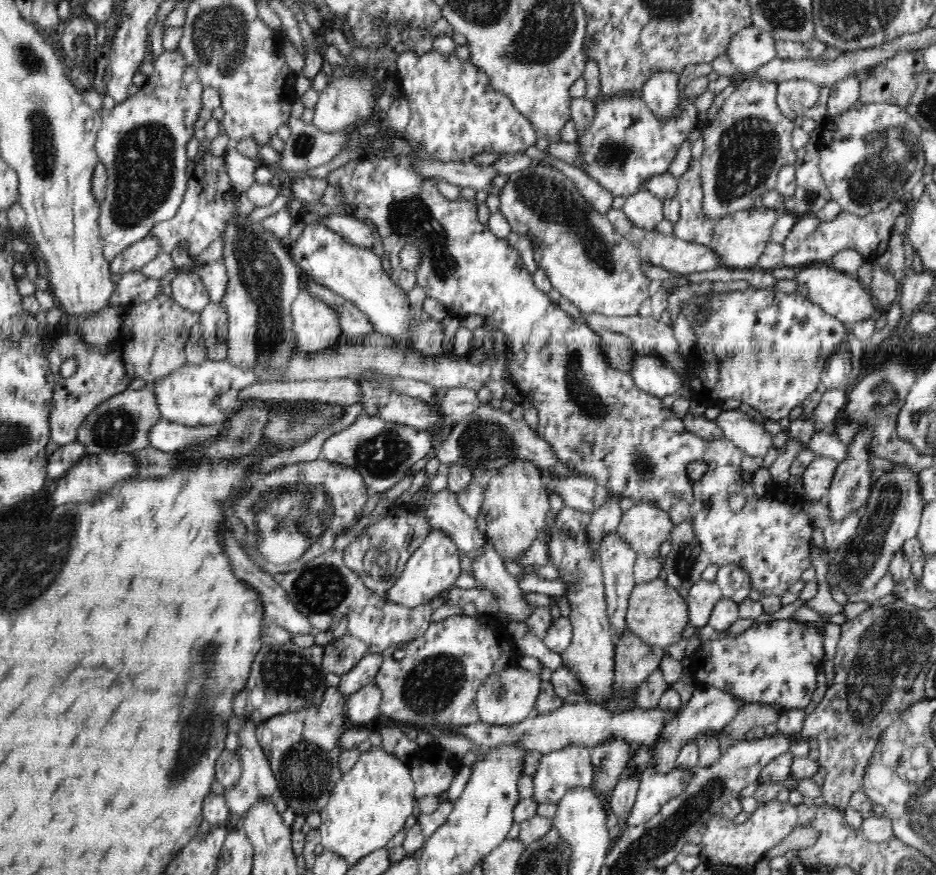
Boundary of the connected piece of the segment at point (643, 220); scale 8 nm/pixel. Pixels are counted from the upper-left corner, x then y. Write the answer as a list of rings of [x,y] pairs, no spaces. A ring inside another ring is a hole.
[[[643,189],[627,196],[621,209],[632,224],[644,230],[654,230],[663,219],[663,201]]]

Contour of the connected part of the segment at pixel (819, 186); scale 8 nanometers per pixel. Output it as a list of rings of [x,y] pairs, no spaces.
[[[812,143],[796,150],[793,164],[796,177],[793,213],[798,216],[814,216],[831,199],[819,168],[820,152]]]

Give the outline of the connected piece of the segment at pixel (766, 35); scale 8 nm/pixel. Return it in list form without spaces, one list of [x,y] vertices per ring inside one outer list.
[[[752,24],[736,32],[728,46],[727,56],[740,72],[755,73],[777,57],[775,39],[770,32]]]

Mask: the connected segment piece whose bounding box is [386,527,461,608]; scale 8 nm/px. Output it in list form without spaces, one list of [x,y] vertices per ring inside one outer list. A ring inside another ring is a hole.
[[[430,527],[430,534],[409,557],[404,571],[398,576],[392,588],[386,594],[386,602],[392,602],[408,608],[428,604],[432,598],[443,595],[453,587],[460,576],[460,553],[452,538],[438,528]]]

